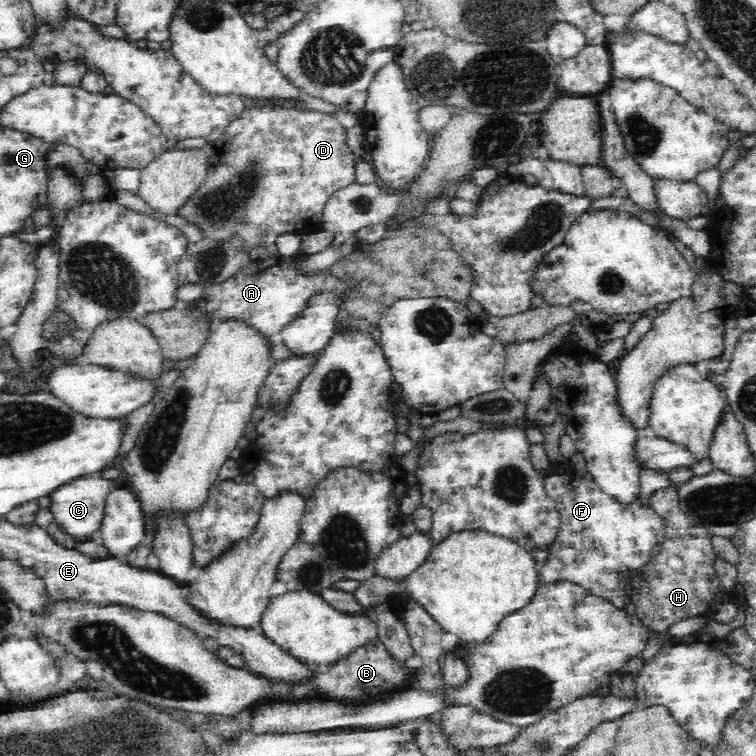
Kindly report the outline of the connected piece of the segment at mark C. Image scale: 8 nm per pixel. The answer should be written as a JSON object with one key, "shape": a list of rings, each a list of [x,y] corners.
{"shape":[[[82,477],[69,484],[64,484],[50,494],[50,510],[54,514],[54,522],[58,522],[68,533],[82,542],[98,538],[100,529],[103,528],[107,497],[113,492],[108,478]]]}

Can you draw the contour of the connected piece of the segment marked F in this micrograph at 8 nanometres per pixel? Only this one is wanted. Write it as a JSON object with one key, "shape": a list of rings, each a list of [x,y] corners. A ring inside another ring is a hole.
{"shape":[[[568,458],[560,464],[549,461],[548,468],[542,469],[539,475],[546,495],[558,507],[560,524],[549,544],[548,558],[536,563],[538,582],[570,577],[593,595],[604,596],[618,607],[630,604],[630,570],[648,564],[661,552],[665,538],[664,522],[651,500],[644,502],[639,490],[634,500],[619,502],[596,483],[590,471],[578,471]]]}

